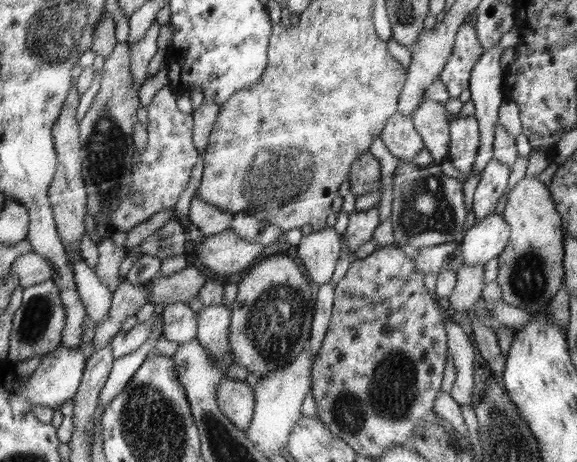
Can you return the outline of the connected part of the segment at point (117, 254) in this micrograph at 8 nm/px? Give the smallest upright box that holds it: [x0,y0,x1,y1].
[95,237,128,292]

